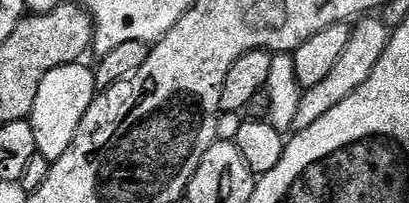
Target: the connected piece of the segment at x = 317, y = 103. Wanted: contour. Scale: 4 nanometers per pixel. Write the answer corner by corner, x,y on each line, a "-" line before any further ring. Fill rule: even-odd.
364,16
358,19
351,26
349,44
345,44
345,52
342,52
341,58
334,65
329,76
326,76
321,84
302,91
294,129
300,131
309,128
309,124
321,120
321,116
325,116
325,112
337,108
337,104
341,104
341,100
345,100
345,96
357,92
357,88
361,88
361,84
365,84
365,80
369,80
369,72
373,72
373,68
377,68
377,60
381,60
391,36
392,31
388,30
382,17

